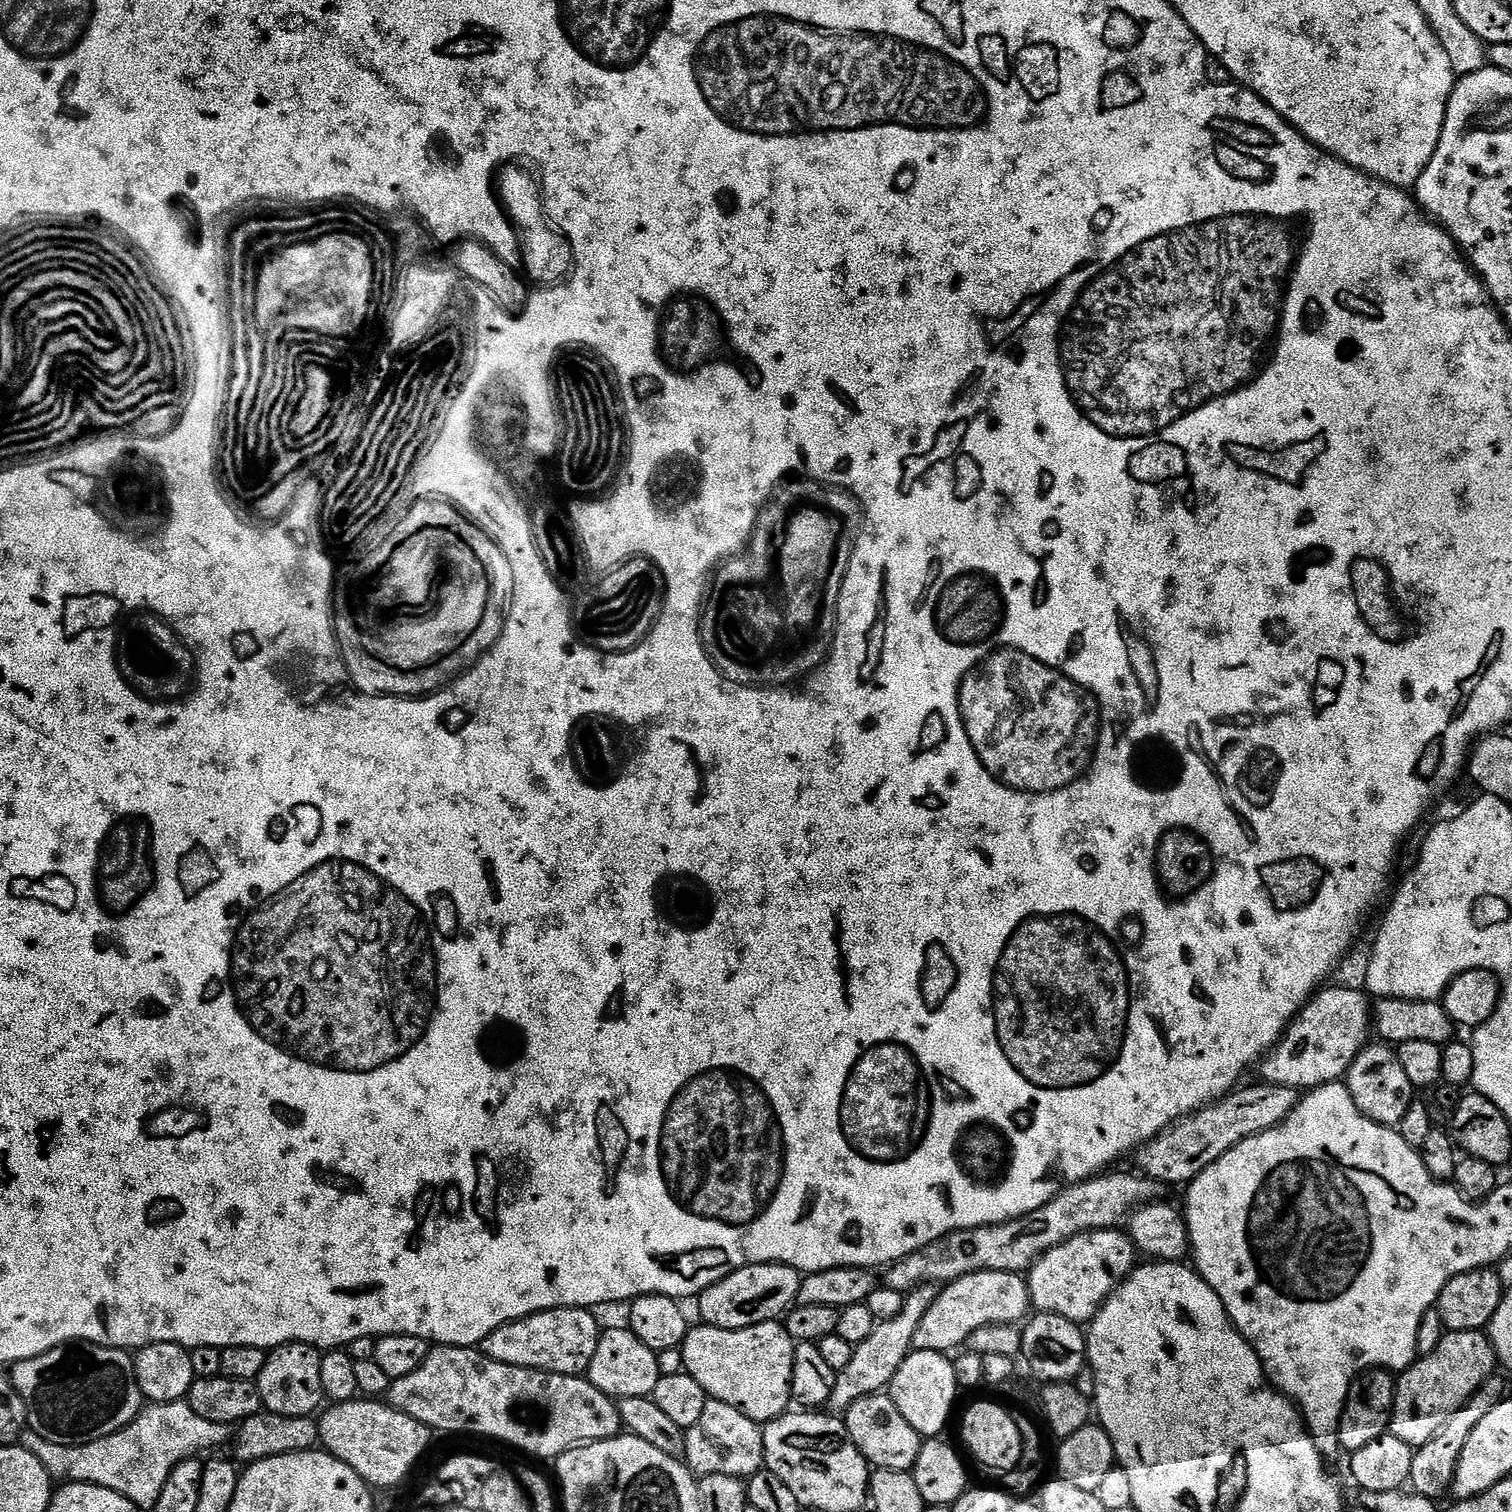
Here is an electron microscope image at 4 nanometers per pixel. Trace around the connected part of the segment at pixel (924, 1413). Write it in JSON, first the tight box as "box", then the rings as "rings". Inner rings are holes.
{"box":[888,1348,956,1439],"rings":[[[929,1348],[913,1349],[888,1389],[889,1397],[898,1406],[899,1413],[906,1418],[906,1422],[927,1439],[935,1439],[944,1434],[943,1430],[952,1416],[956,1402],[956,1388],[951,1384],[956,1376],[956,1368],[948,1359],[945,1353]]]}

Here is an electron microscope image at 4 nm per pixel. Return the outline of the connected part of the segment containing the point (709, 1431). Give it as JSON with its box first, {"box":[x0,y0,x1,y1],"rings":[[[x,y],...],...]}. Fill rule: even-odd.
{"box":[684,1402,764,1477],"rings":[[[719,1402],[705,1403],[702,1418],[690,1429],[687,1429],[688,1445],[684,1452],[688,1455],[688,1464],[700,1476],[744,1476],[754,1477],[762,1472],[764,1462],[764,1434],[761,1425],[751,1420],[739,1408]]]}

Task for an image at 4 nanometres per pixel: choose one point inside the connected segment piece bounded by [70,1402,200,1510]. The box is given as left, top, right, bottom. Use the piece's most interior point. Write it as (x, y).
(136, 1465)

